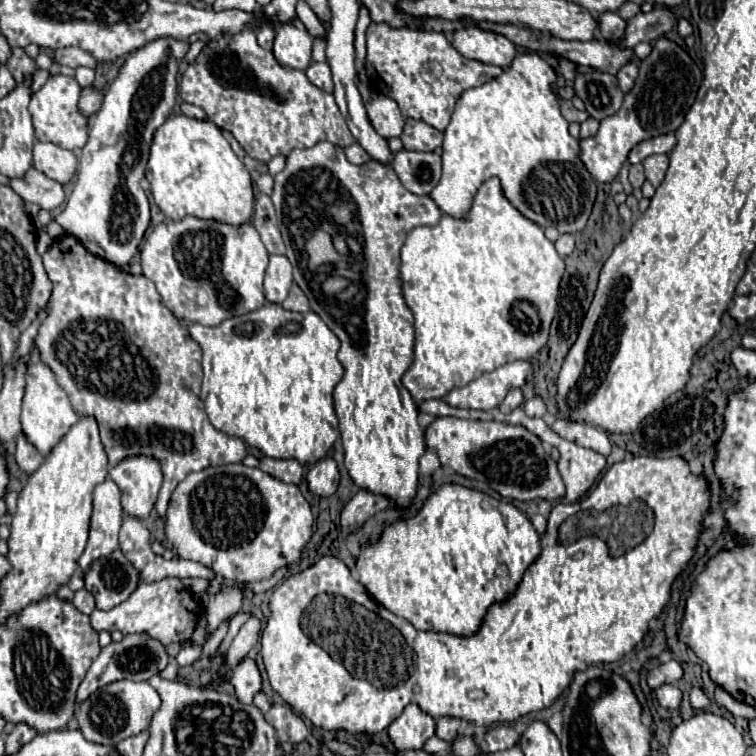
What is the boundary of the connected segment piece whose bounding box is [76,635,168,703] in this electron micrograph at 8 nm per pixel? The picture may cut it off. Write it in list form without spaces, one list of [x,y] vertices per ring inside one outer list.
[[[126,635],[120,643],[110,643],[108,647],[104,647],[100,651],[100,655],[94,659],[94,663],[90,665],[84,681],[78,687],[76,693],[76,703],[82,703],[84,699],[88,699],[88,695],[92,695],[96,689],[112,683],[112,681],[120,681],[120,679],[130,679],[130,681],[148,681],[150,677],[158,675],[168,663],[168,655],[162,643],[156,643],[154,639],[148,639],[148,635]]]

